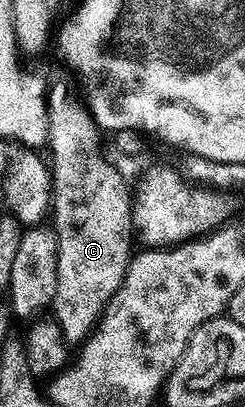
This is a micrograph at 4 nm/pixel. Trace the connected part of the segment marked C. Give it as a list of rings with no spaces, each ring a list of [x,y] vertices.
[[[58,85],[55,89],[53,86],[49,90],[48,150],[54,155],[52,228],[58,235],[52,317],[70,347],[81,346],[97,330],[103,314],[126,280],[132,256],[130,240],[136,237],[132,193],[130,197],[125,179],[102,158],[98,150],[100,130],[87,110],[79,102],[78,105],[64,86]]]

